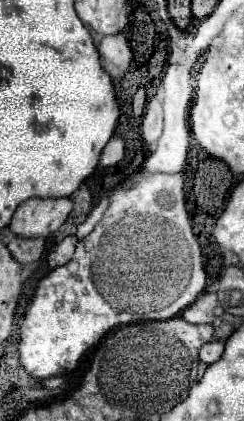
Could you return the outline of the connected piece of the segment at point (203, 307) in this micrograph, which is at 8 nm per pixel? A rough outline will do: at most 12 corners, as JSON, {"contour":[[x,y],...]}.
{"contour":[[204,292],[184,308],[190,324],[212,324],[222,316],[216,294]]}

